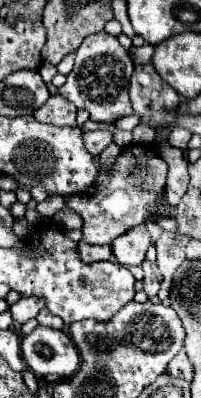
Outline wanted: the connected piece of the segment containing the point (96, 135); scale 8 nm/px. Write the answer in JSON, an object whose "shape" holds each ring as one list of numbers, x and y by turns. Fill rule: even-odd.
{"shape":[[94,130,84,134,84,146,92,156,98,156,110,142,112,142,112,132,110,130]]}

